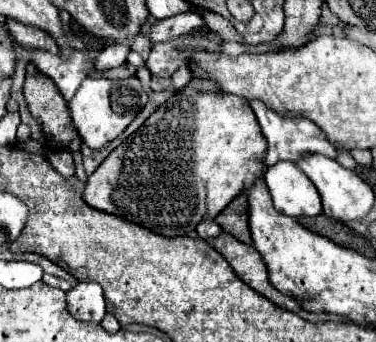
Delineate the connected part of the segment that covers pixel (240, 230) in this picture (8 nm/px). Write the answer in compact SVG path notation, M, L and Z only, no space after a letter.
M237 195L217 217L215 223L221 225L221 229L241 243L251 243L251 233L247 225L247 197Z

